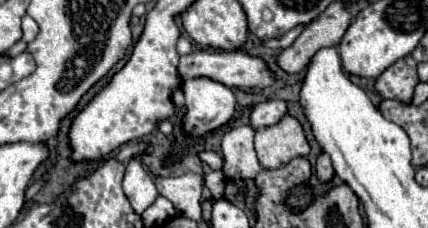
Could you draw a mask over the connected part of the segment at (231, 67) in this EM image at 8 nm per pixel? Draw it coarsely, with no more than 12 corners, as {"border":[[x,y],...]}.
{"border":[[191,51],[179,77],[229,89],[269,87],[267,65],[245,51]]}

